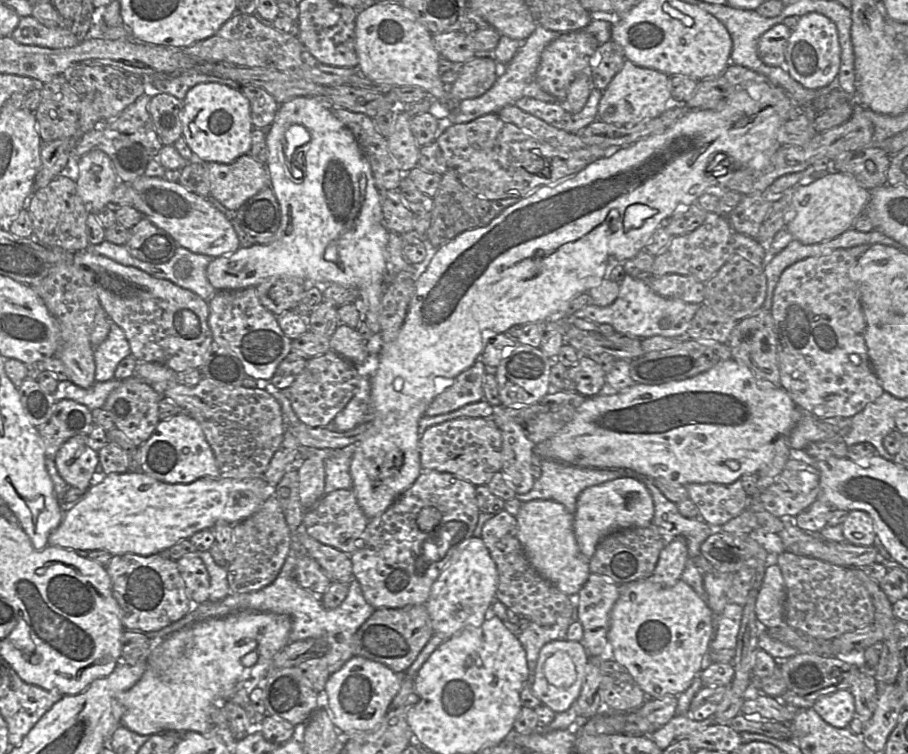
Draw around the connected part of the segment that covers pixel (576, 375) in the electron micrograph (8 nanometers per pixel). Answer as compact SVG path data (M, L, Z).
M581 356L577 365L567 368L567 375L576 383L577 392L587 398L608 390L606 372L589 356Z

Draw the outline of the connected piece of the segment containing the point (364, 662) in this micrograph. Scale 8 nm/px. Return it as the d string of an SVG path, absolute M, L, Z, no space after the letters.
M354 655L329 676L324 688L334 726L339 732L347 733L374 730L383 720L400 686L401 675L382 663Z

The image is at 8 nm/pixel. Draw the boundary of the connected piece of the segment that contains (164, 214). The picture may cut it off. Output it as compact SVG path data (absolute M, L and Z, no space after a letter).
M142 175L131 186L134 190L133 207L155 226L169 233L178 246L212 258L229 255L240 248L238 236L226 216L207 198L189 191L179 182Z

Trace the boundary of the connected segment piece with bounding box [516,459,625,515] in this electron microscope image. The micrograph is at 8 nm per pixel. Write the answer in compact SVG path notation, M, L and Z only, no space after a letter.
M542 459L541 470L541 476L538 479L535 479L532 489L525 494L516 493L516 498L521 502L537 499L556 501L563 504L566 510L574 515L576 512L577 497L584 489L621 478L618 477L618 473L621 473L621 471L624 471L625 469L586 468L569 465L552 459Z

